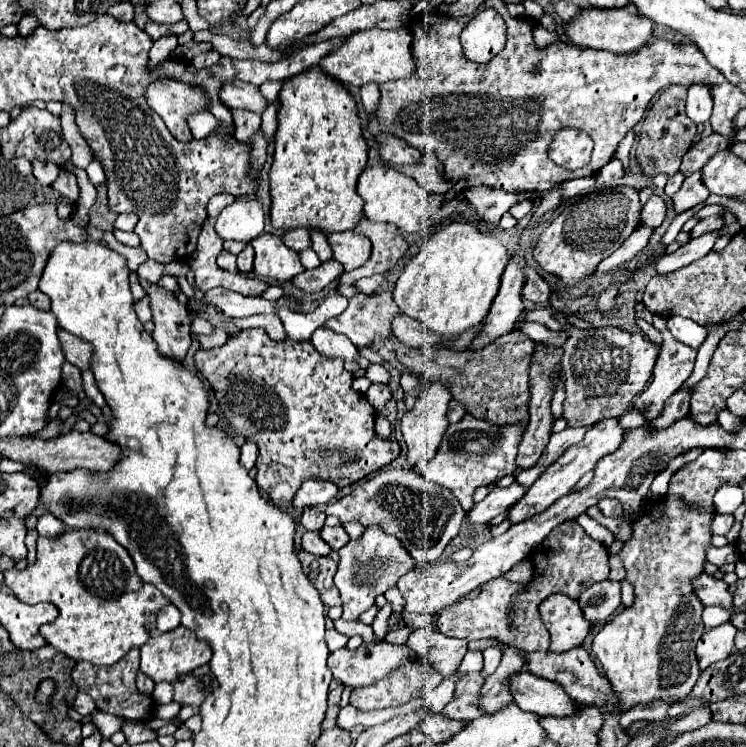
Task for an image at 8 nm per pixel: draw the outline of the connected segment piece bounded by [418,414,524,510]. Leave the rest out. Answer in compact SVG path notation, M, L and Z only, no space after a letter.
M466 414L460 422L448 426L436 456L428 462L420 462L418 468L422 476L428 478L430 482L454 490L464 510L472 510L474 488L488 486L490 482L498 482L502 476L512 474L516 470L514 460L522 434L524 430L516 430L516 426L504 430L504 426L488 426L488 422L476 420L474 416Z

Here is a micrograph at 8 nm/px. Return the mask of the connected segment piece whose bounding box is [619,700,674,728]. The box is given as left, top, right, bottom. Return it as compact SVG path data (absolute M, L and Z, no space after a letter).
M656 700L656 702L650 702L650 704L638 704L636 708L624 712L620 716L619 724L622 728L628 728L632 722L636 720L664 720L666 718L666 712L670 710L674 702L662 702L662 700Z

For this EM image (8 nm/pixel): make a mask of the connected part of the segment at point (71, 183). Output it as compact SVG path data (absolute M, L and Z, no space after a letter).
M62 172L60 178L56 180L56 184L52 184L52 188L58 190L62 196L66 196L66 198L72 200L72 202L76 202L78 196L80 196L78 182L76 182L76 178L74 178L72 174L64 174L64 172Z

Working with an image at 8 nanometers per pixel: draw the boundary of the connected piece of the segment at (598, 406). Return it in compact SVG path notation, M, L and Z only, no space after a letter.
M526 268L526 284L522 296L534 302L534 306L550 308L552 318L558 320L562 324L562 330L568 334L566 342L562 344L562 376L566 384L564 418L568 420L568 426L590 426L604 418L620 418L632 404L632 398L648 384L662 346L642 334L632 334L616 326L600 326L590 330L576 328L568 322L566 314L550 306L550 286L532 268Z

